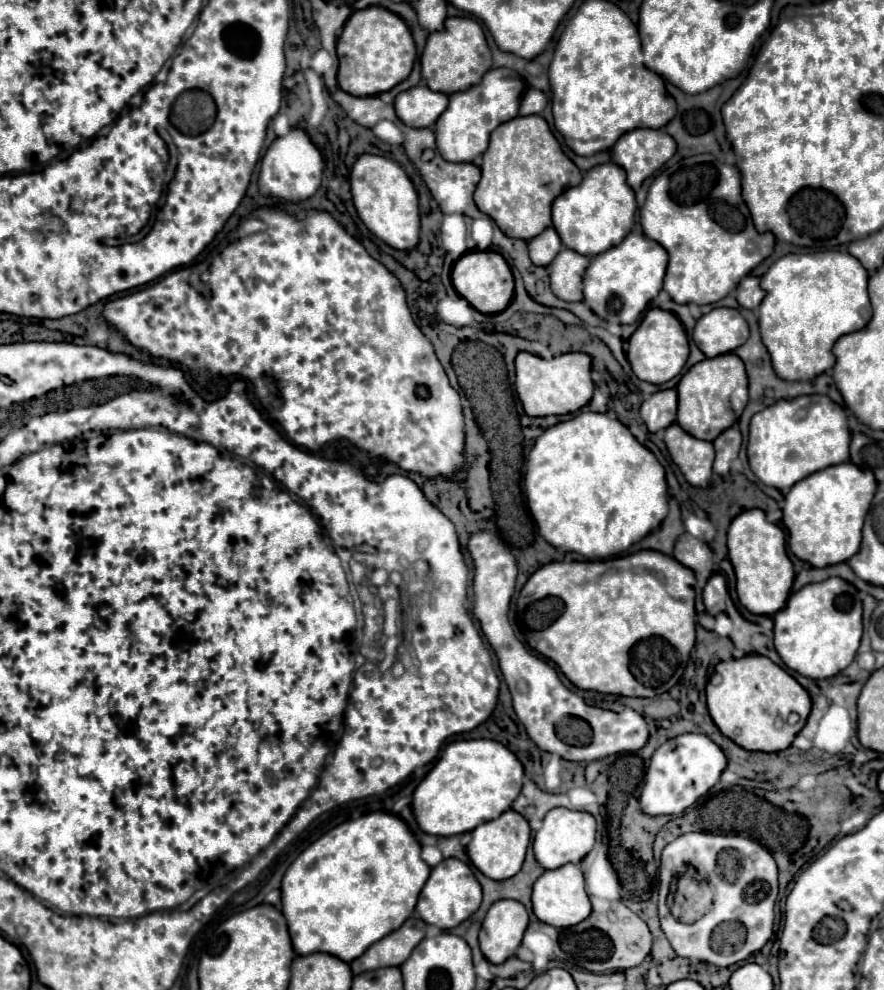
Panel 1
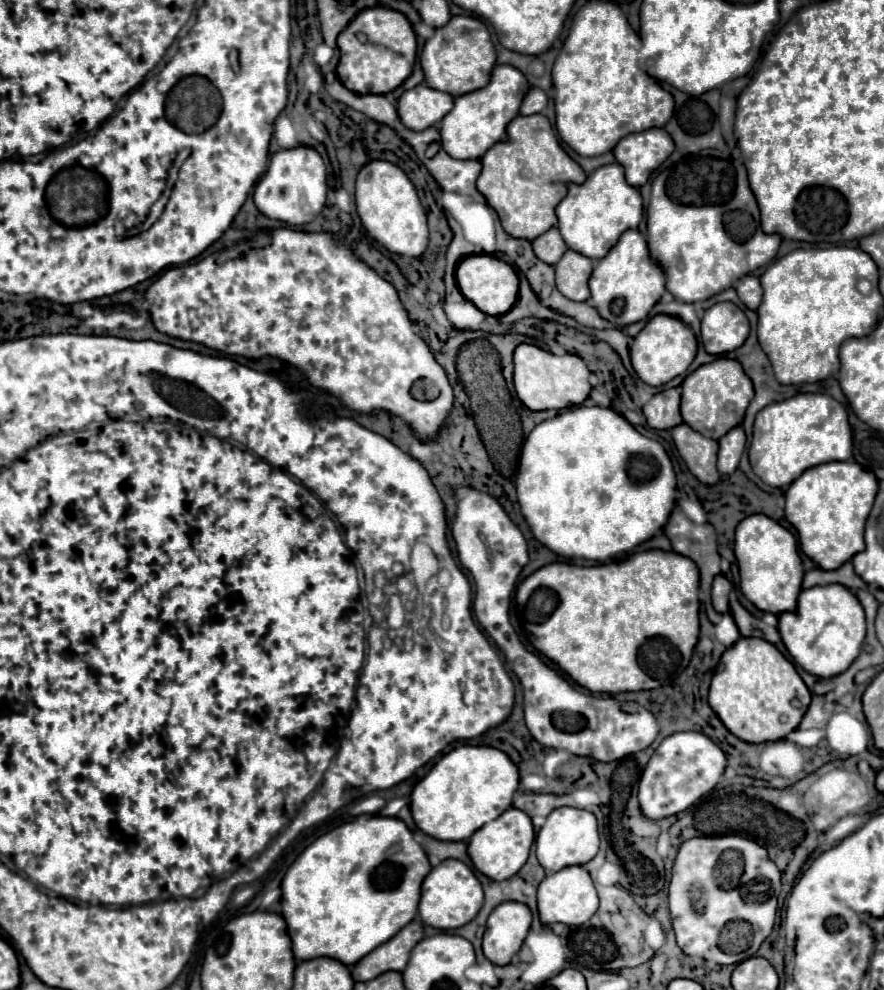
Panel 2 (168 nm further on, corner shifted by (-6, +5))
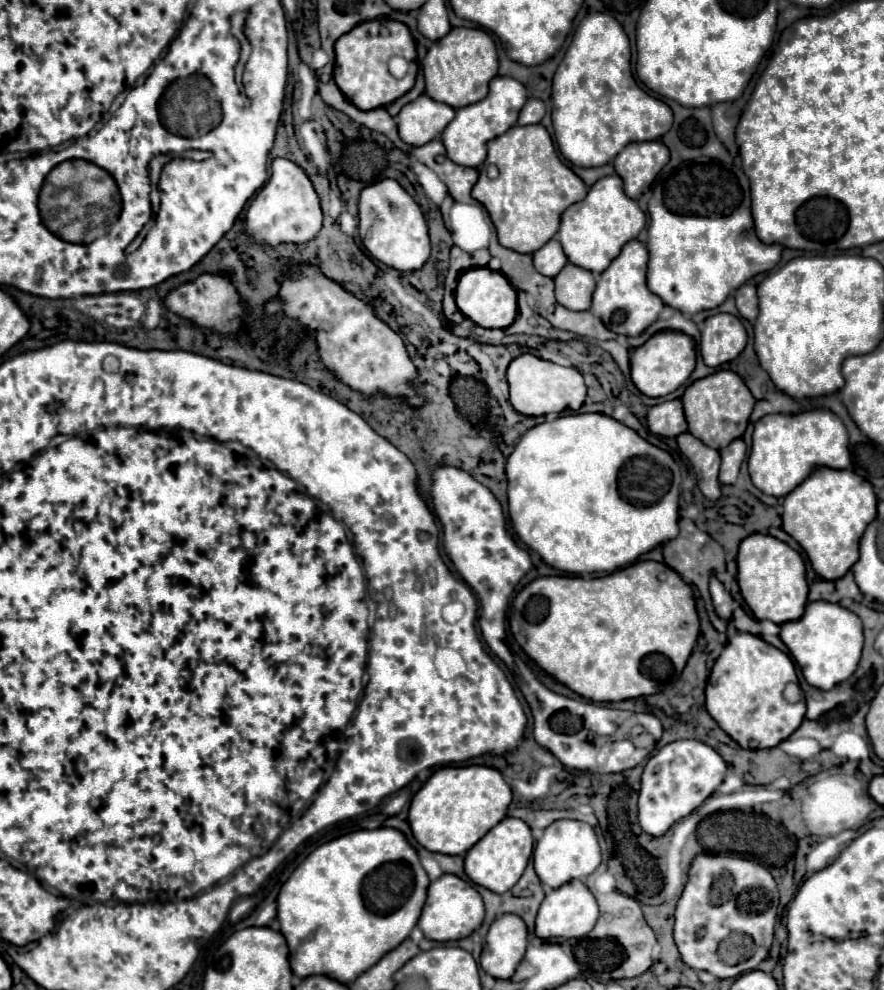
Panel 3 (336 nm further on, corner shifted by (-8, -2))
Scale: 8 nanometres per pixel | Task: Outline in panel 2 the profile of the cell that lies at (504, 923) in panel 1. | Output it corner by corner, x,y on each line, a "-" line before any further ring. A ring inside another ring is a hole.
501,902
487,920
483,936
485,956
499,966
511,962
519,952
531,926
531,910
521,902

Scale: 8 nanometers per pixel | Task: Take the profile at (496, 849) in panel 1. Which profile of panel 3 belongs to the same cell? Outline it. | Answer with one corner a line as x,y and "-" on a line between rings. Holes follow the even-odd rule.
505,817
467,851
465,873
475,885
481,885
493,893
505,893
523,875
531,853
533,853
533,837
527,823
513,817

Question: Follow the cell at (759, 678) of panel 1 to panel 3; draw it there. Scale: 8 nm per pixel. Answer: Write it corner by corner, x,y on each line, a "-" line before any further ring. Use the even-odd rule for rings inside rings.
737,631
729,639
729,643
725,645
725,649
721,651
721,655
717,657
717,661
711,669
709,683
705,689
705,697
707,697
705,707
707,707
709,715
719,723
719,727
733,741
737,741
743,749
777,747
783,739
787,739
801,725
801,721
805,717
805,703
787,703
787,699
783,697
783,689
787,683
797,683
795,665
789,659
789,655
785,655
783,651
769,645
767,641
763,641
757,635

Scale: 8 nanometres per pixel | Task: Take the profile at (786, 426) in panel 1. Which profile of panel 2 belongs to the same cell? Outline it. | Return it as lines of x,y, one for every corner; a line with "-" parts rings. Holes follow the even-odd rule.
797,394
783,402
765,406
753,428
749,460
753,472
769,486
783,488
797,480
807,468
833,460
849,460
853,438
847,422
847,410
829,394

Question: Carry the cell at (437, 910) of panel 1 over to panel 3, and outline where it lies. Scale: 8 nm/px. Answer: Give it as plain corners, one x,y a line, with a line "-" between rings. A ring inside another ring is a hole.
443,875
429,885
427,901
425,901
425,907
417,925
427,939
445,943
445,941
457,941
457,939
469,937
473,931
481,927
483,915
485,915
483,899
475,891
475,887
459,879
457,875

